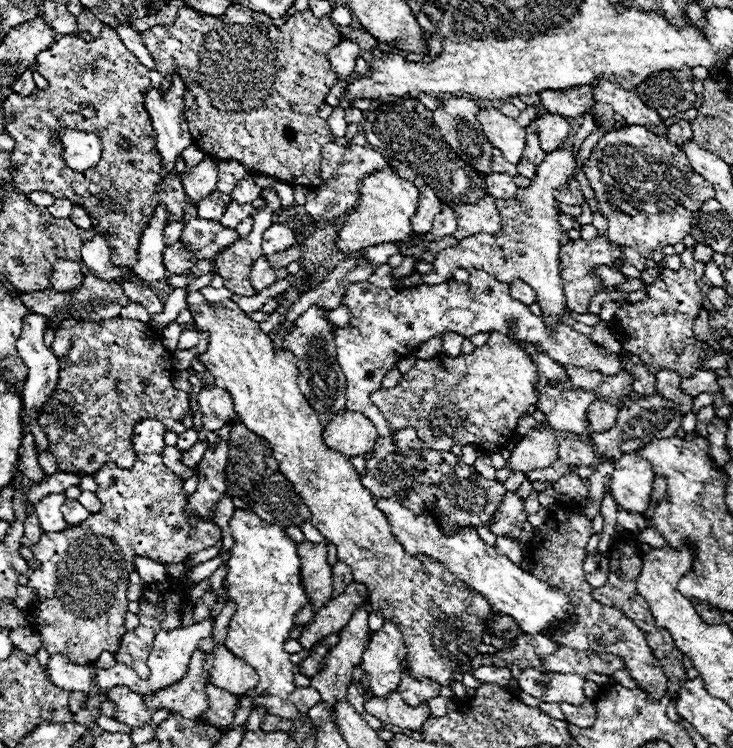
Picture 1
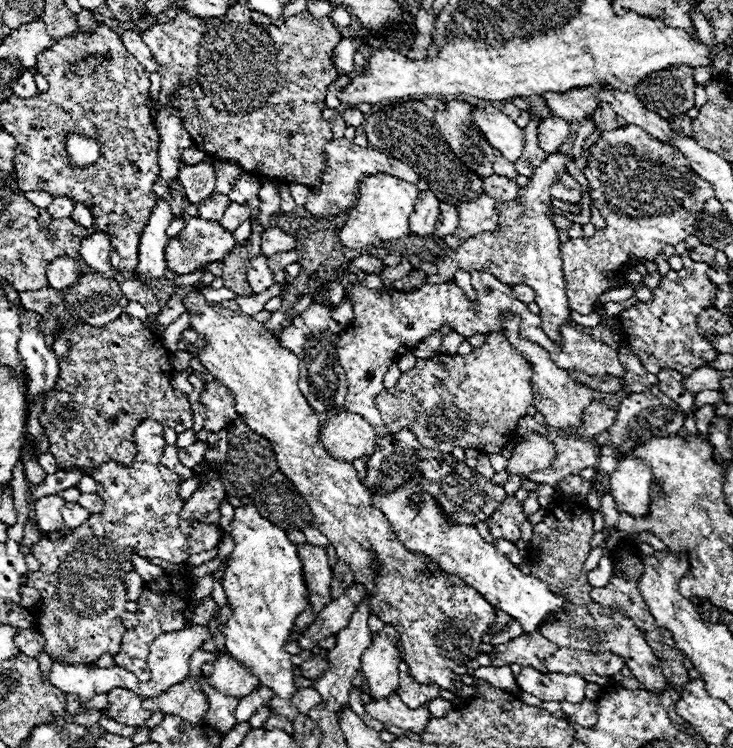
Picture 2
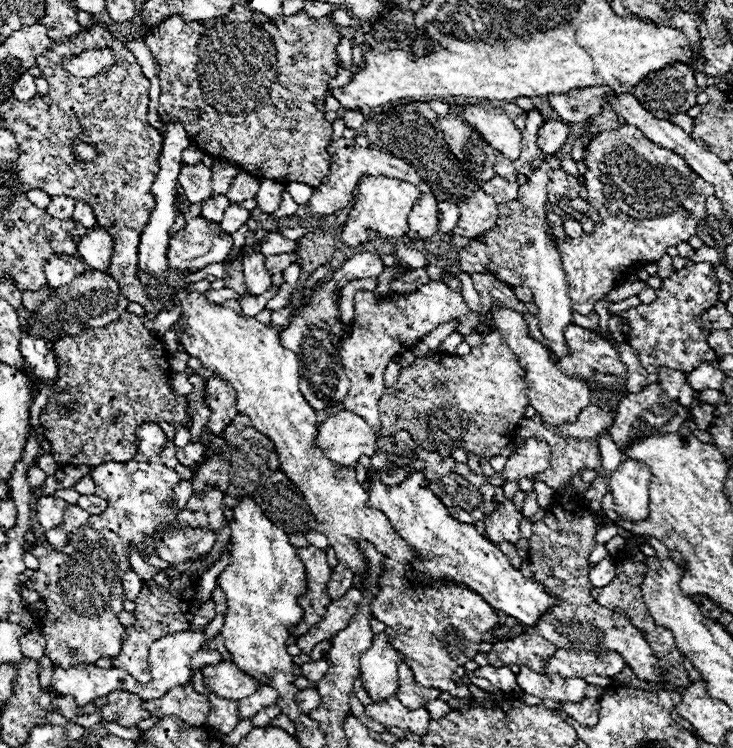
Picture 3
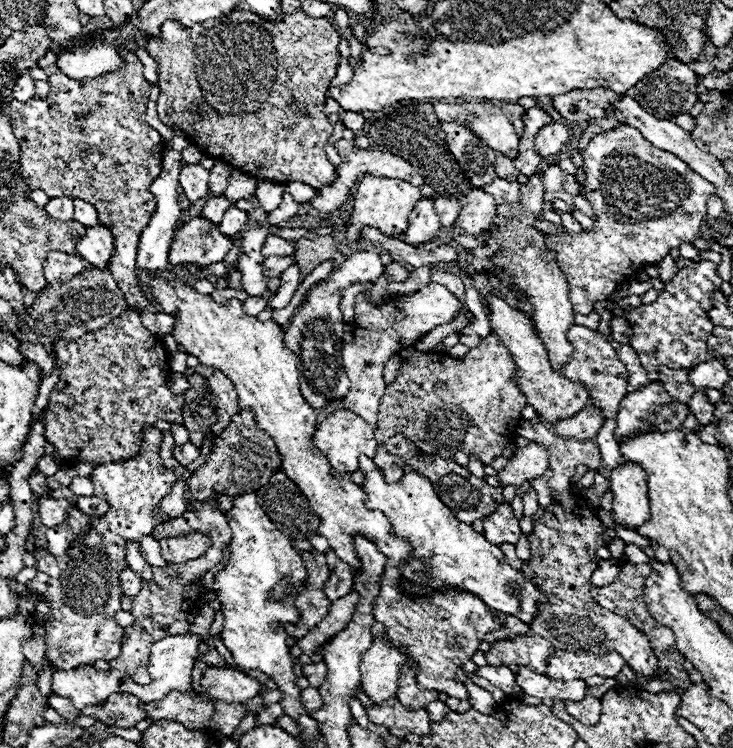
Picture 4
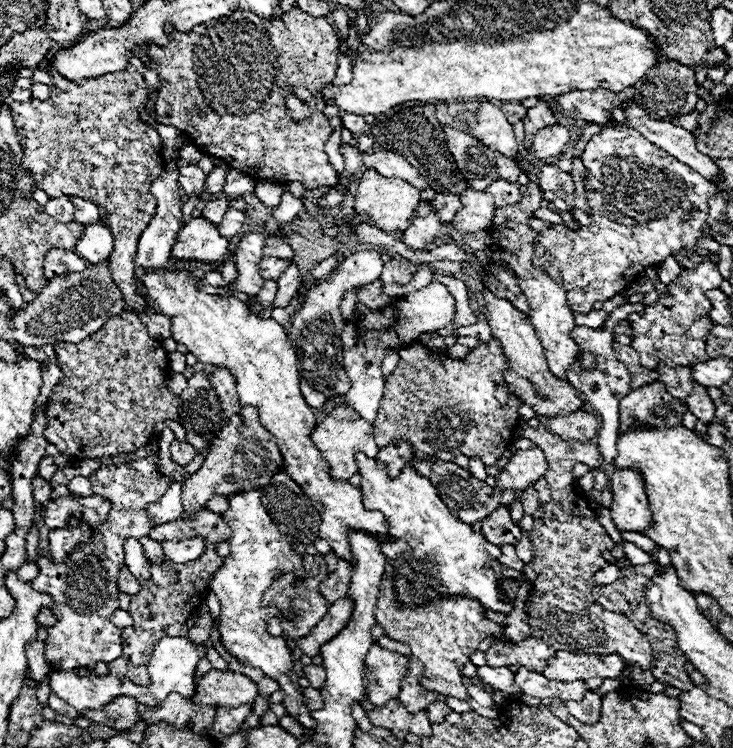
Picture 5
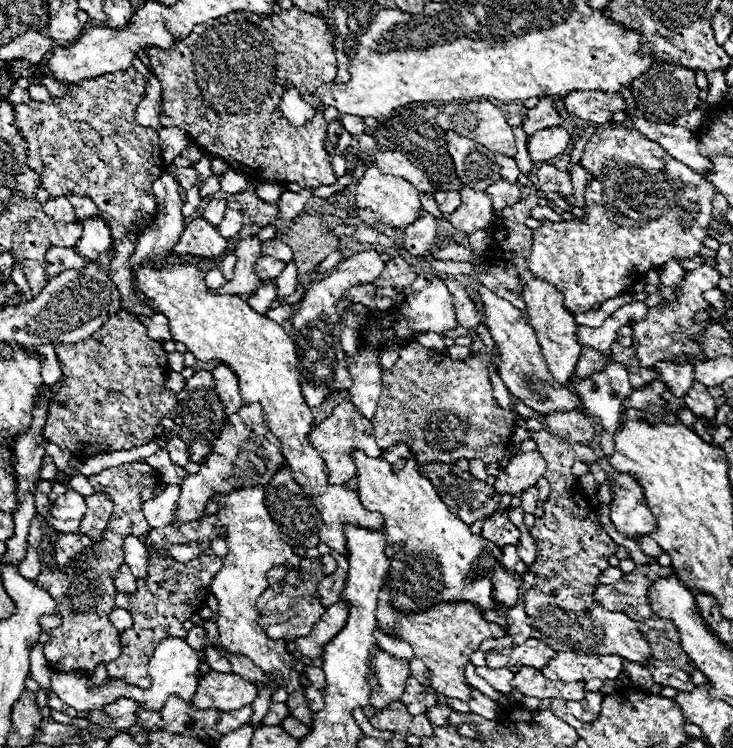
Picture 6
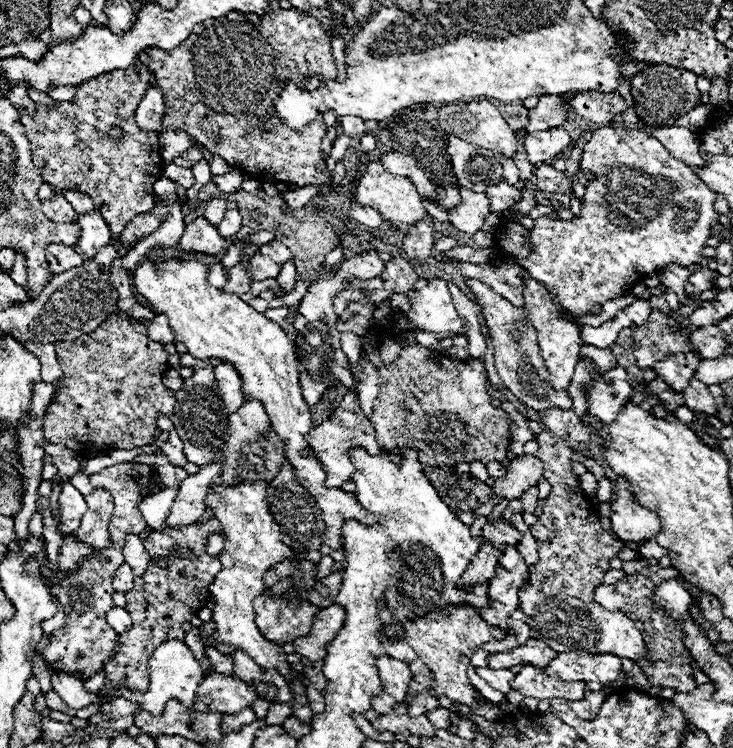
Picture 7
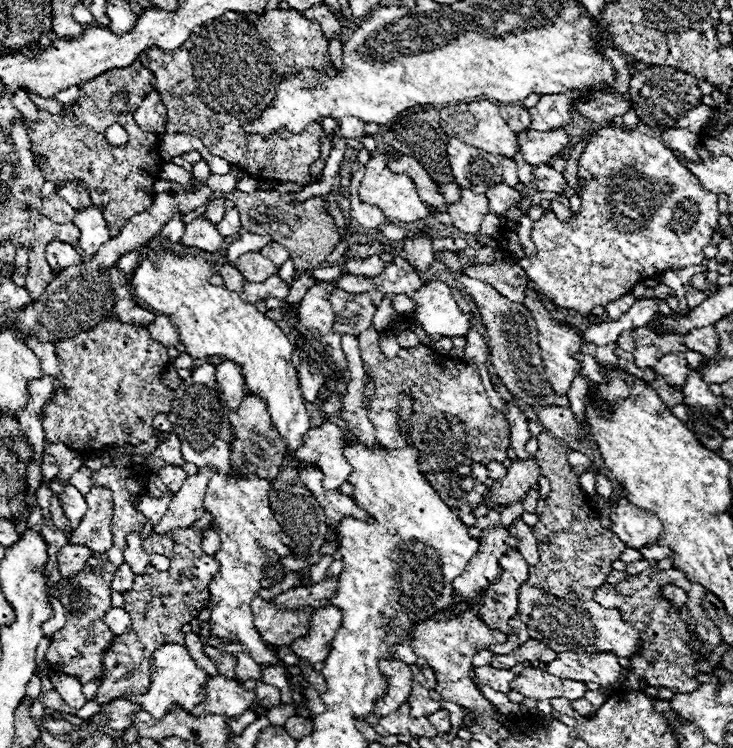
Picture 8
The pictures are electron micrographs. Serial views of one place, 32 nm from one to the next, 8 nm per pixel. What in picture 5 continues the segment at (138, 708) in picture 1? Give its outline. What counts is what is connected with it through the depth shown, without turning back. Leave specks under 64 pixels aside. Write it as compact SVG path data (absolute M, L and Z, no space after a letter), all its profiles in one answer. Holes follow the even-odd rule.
M116 696L112 702L102 706L102 710L84 710L82 714L92 722L104 724L114 730L130 730L136 722L140 722L138 700L132 696Z

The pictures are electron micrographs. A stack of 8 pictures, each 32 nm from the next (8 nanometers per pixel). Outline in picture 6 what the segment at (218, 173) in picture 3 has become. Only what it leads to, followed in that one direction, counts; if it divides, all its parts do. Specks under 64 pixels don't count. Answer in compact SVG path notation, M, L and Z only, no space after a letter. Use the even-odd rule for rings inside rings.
M212 174L206 180L206 184L200 188L200 198L208 198L212 194L218 194L220 192L220 178L222 178L222 174Z

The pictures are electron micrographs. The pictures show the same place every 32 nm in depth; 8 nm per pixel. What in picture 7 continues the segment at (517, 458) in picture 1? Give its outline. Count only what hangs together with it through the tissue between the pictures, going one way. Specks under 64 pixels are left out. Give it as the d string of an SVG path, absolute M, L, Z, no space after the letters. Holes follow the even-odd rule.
M536 454L516 456L514 460L510 460L506 474L502 478L496 478L496 482L492 484L494 494L498 498L508 500L520 498L528 488L538 484L542 474L544 474L544 462Z

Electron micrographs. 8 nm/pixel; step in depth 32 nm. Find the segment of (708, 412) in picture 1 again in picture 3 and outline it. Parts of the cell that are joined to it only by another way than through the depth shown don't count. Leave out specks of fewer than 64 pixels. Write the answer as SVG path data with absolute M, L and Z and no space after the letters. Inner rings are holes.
M694 400L690 414L694 416L694 422L698 424L698 428L706 430L714 420L714 406L712 404L698 404L698 400Z

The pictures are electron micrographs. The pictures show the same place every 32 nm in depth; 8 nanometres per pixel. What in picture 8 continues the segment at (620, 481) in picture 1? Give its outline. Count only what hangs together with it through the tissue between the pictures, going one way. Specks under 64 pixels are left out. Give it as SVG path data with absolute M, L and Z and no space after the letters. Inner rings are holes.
M620 486L618 502L612 504L610 520L612 520L610 530L628 548L634 548L634 550L640 550L642 546L656 542L656 538L662 532L662 522L656 520L656 516L652 512L630 504L622 486Z

